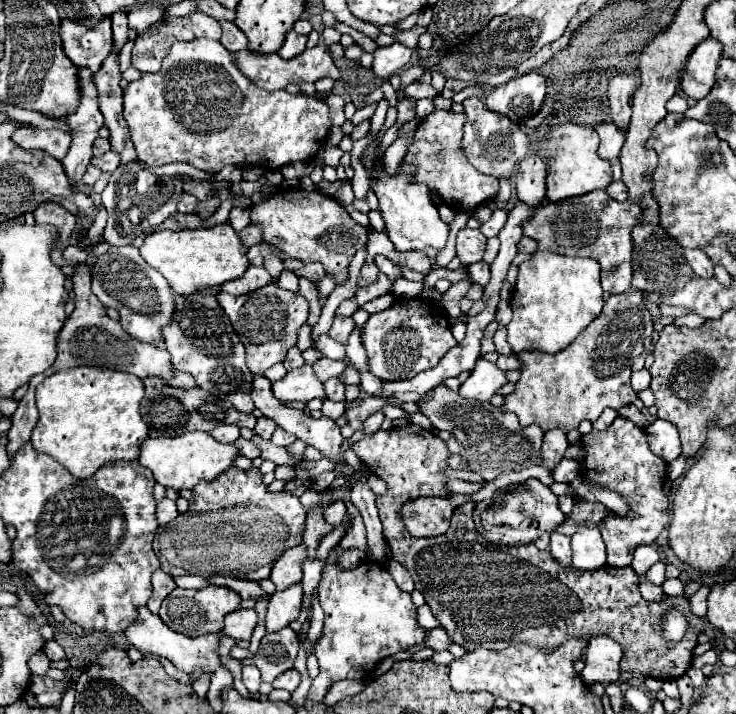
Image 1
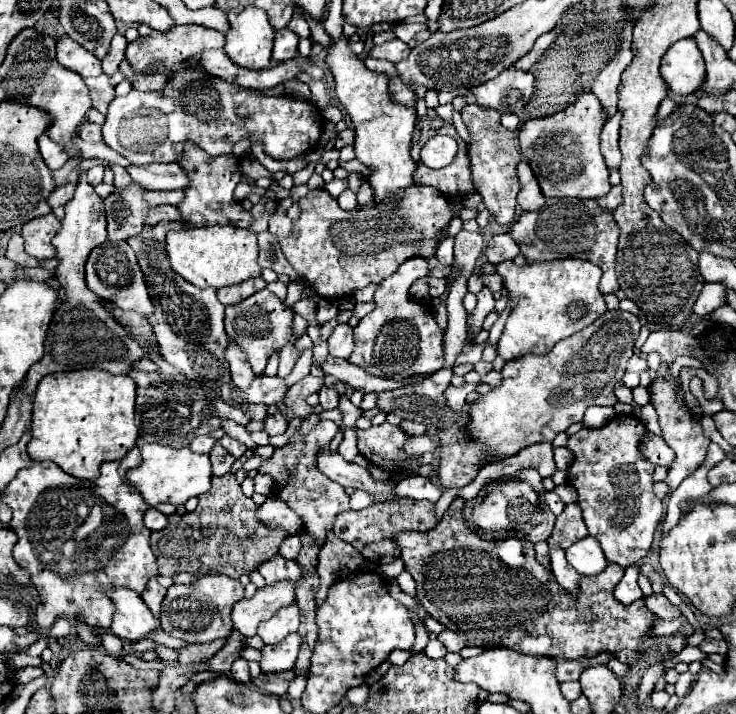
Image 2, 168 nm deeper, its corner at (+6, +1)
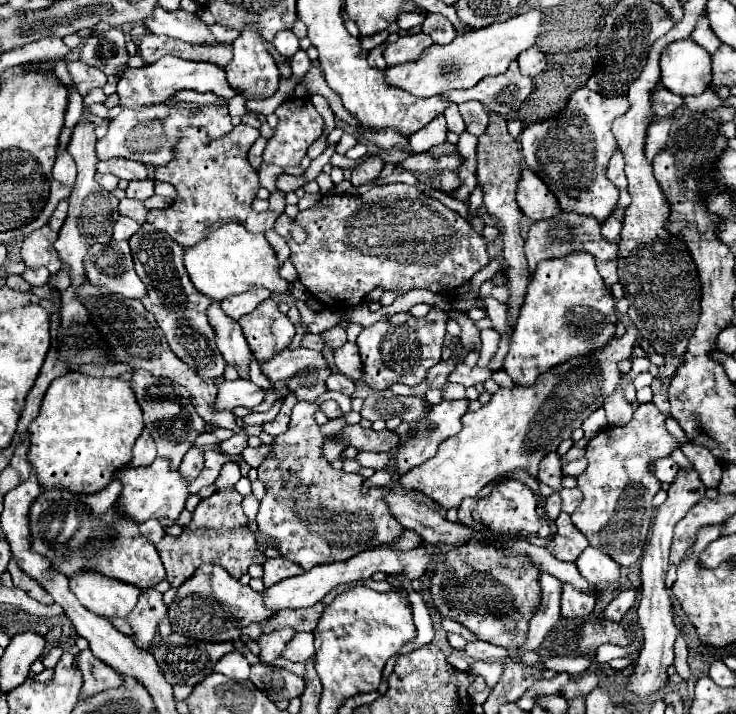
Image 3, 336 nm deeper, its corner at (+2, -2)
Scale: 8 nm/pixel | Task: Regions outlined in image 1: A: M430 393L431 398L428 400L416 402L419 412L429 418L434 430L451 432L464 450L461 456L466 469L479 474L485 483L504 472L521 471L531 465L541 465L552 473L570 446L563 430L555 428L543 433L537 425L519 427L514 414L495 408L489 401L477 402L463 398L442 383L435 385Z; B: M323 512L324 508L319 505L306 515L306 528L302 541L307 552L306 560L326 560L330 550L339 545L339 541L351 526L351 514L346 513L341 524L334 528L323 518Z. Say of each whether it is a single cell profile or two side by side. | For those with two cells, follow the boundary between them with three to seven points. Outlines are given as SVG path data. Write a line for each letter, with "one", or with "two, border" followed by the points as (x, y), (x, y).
A: two, border (544, 433), (541, 436), (540, 464)
B: two, border (333, 529), (319, 541), (316, 549), (317, 558)

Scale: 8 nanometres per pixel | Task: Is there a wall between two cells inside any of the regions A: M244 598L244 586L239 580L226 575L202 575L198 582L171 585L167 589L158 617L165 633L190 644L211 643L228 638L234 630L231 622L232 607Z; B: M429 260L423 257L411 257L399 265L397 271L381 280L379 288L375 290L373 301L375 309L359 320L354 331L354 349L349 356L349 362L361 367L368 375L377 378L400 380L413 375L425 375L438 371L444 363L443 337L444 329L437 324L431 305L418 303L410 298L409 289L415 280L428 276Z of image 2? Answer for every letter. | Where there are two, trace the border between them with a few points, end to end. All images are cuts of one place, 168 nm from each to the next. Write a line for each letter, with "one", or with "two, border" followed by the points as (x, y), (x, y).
A: one
B: one

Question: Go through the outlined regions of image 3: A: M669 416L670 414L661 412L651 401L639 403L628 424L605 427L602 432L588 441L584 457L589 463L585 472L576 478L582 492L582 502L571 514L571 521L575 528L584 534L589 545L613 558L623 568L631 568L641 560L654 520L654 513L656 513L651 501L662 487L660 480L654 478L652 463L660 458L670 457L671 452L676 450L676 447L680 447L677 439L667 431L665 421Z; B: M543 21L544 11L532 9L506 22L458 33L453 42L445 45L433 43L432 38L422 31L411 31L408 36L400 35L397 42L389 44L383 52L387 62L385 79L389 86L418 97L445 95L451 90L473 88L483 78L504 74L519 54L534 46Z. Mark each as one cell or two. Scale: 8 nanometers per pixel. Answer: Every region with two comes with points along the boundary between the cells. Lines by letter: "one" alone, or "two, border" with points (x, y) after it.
A: one
B: two, border (434, 43), (431, 43), (415, 60), (397, 62), (387, 67)

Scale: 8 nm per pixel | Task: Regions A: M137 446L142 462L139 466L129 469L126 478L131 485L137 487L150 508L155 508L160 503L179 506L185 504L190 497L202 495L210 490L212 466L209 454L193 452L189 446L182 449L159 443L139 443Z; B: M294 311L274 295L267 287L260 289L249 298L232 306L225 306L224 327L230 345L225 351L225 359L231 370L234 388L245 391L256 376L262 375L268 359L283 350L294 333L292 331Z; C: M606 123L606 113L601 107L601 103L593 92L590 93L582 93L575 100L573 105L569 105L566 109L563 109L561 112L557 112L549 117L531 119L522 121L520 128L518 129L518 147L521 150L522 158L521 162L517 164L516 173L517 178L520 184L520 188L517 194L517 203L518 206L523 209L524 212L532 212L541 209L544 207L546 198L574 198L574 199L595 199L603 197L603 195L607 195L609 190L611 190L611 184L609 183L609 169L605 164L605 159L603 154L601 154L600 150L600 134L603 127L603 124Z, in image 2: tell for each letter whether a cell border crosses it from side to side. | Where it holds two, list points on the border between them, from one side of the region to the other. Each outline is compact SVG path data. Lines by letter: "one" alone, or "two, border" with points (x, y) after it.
A: one
B: two, border (230, 342), (234, 342), (241, 349), (246, 356), (250, 369), (256, 375)
C: two, border (523, 159), (530, 167), (541, 194), (545, 198)

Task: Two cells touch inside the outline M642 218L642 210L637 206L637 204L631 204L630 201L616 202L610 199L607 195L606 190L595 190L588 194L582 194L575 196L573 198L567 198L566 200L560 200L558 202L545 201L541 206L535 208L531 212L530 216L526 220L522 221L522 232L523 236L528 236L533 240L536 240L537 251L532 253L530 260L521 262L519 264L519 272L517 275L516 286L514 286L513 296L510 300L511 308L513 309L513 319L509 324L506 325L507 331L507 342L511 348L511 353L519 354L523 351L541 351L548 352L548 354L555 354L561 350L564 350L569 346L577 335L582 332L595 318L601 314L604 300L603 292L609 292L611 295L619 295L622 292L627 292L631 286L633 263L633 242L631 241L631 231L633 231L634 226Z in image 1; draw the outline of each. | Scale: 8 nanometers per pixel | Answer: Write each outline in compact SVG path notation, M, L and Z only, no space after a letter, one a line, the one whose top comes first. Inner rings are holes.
M595 190L558 202L545 201L522 221L523 236L536 240L537 251L597 260L601 267L602 290L611 295L627 292L631 286L633 242L631 231L642 218L642 210L630 201L616 202L606 190Z
M535 251L530 260L519 264L518 269L510 300L513 319L506 325L511 353L536 350L555 354L567 348L601 314L604 291L597 260Z

